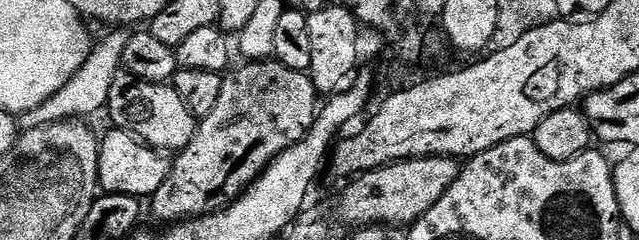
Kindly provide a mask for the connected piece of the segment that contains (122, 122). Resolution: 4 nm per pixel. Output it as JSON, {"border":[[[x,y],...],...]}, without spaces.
{"border":[[[118,77],[113,81],[112,89],[109,90],[105,111],[106,114],[111,114],[111,119],[115,122],[112,124],[118,130],[128,131],[129,134],[140,139],[147,146],[155,148],[156,151],[174,152],[175,139],[184,138],[183,127],[191,129],[197,123],[195,116],[189,113],[189,109],[181,101],[181,97],[177,97],[174,86],[167,83],[135,81],[132,82],[132,87],[127,87],[123,91],[123,81]]]}

